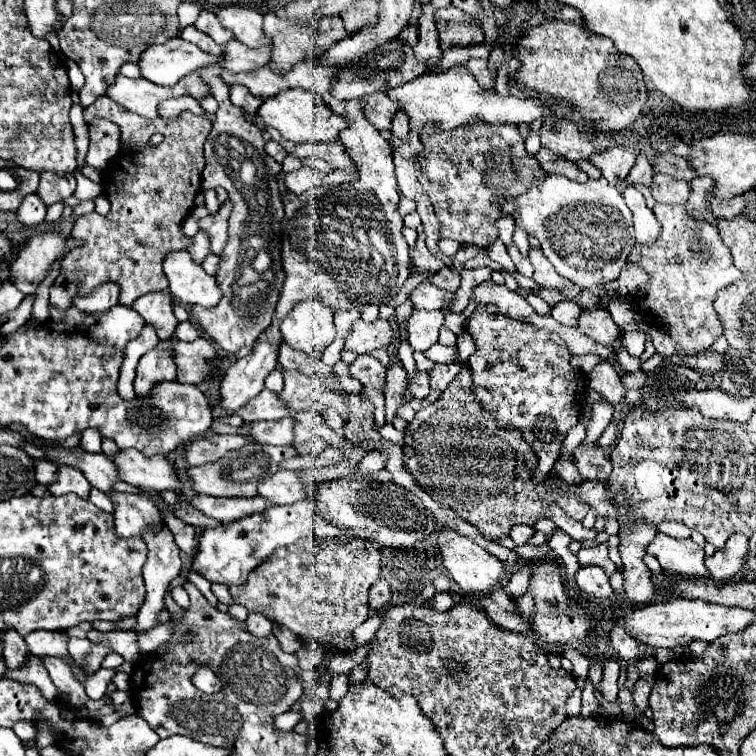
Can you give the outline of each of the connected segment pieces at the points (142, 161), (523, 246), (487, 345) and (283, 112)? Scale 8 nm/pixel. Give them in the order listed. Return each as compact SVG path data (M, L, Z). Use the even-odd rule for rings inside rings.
M100 96L92 106L84 108L86 122L96 116L118 124L122 142L136 142L140 152L122 152L104 172L104 196L110 200L112 208L106 216L90 212L76 220L70 236L84 244L70 250L60 260L60 274L66 284L78 288L78 296L88 296L98 286L114 282L120 288L118 302L132 306L148 292L168 290L168 280L162 272L162 256L170 250L192 246L192 238L186 238L182 232L182 222L192 212L194 198L202 190L202 146L210 134L212 122L192 112L182 112L176 120L146 120L126 112L126 108L114 104L108 96ZM154 134L162 134L162 142L144 150L144 142Z
M516 226L516 232L514 232L514 244L518 246L520 254L524 258L528 258L528 250L530 250L530 246L528 246L528 234L522 228L518 228L518 226Z
M492 304L476 306L466 330L476 342L476 352L468 364L478 402L496 418L500 428L516 426L522 430L524 440L538 454L534 480L542 480L554 468L568 430L578 424L586 404L586 380L578 378L570 366L572 354L558 334L502 316Z
M288 88L264 100L258 110L258 120L262 120L266 126L276 128L286 140L294 142L330 142L336 140L338 132L348 126L344 116L332 112L330 106L316 92L304 88Z

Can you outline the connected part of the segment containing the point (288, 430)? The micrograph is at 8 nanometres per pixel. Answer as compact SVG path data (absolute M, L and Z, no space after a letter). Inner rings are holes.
M280 418L270 422L254 422L248 432L242 432L254 438L258 444L274 444L274 446L290 446L294 442L294 418Z

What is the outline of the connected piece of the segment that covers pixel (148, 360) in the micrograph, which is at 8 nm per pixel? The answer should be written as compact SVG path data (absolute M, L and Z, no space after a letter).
M152 348L138 362L134 390L138 396L146 396L150 388L162 380L168 380L168 382L176 380L174 352L162 352L160 348Z

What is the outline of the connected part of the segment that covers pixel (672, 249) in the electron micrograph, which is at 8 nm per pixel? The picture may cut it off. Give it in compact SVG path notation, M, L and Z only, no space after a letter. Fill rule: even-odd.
M656 204L652 210L662 226L660 238L648 246L634 244L634 248L628 256L628 262L626 262L628 266L634 264L634 266L646 270L646 274L650 276L646 292L640 298L636 298L636 308L642 310L642 314L648 320L652 318L654 324L662 324L664 332L680 348L684 348L686 354L698 354L702 350L708 350L716 342L716 338L722 336L720 318L718 318L716 310L712 308L716 292L722 290L724 286L738 282L742 278L742 272L732 264L730 248L726 248L726 244L722 244L722 236L718 236L718 228L714 228L714 224L710 224L702 218L692 218L684 204Z

